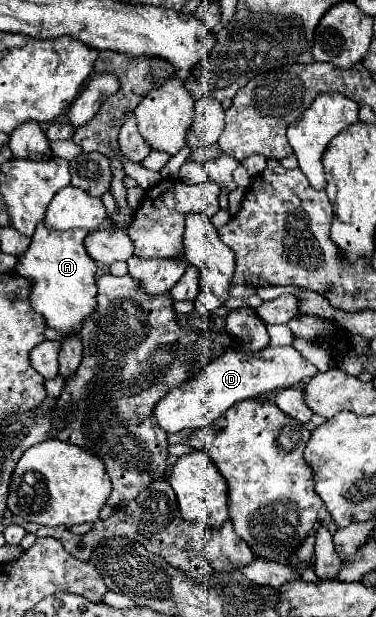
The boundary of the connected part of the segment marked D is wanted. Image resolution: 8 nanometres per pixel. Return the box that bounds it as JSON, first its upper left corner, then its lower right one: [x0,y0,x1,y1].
[153,346,317,434]

